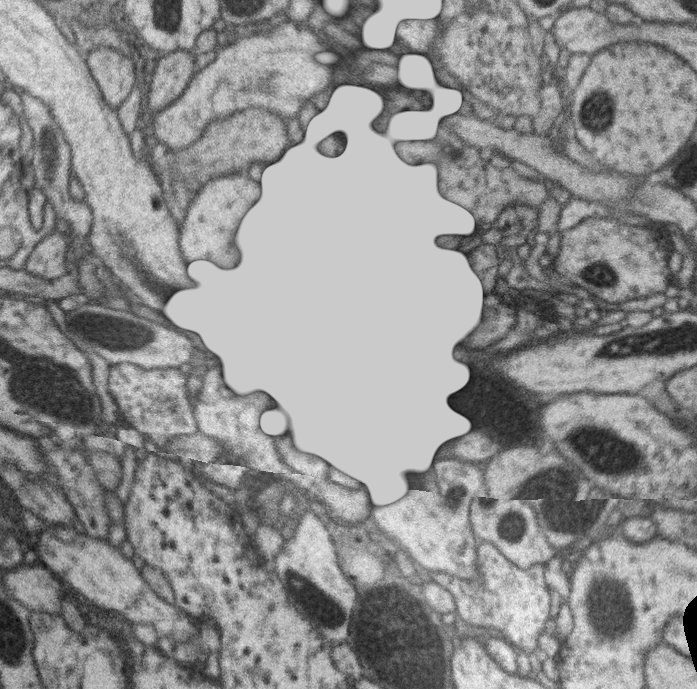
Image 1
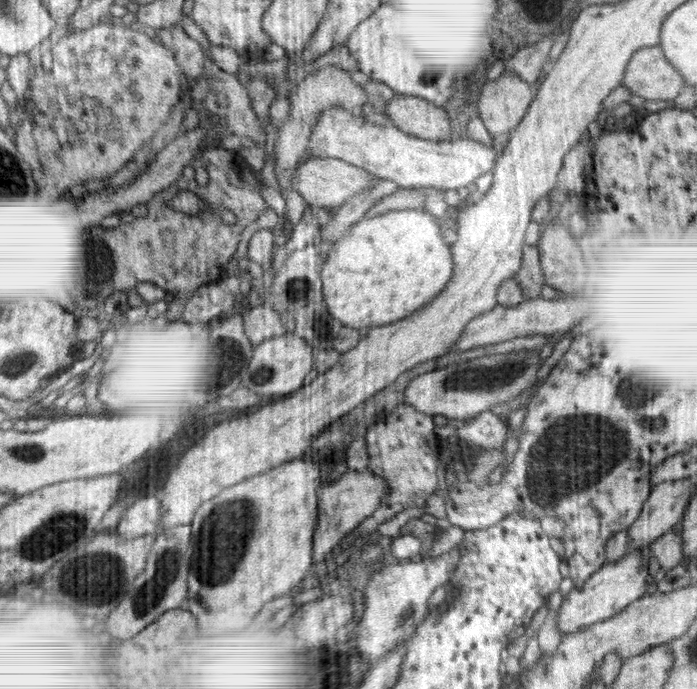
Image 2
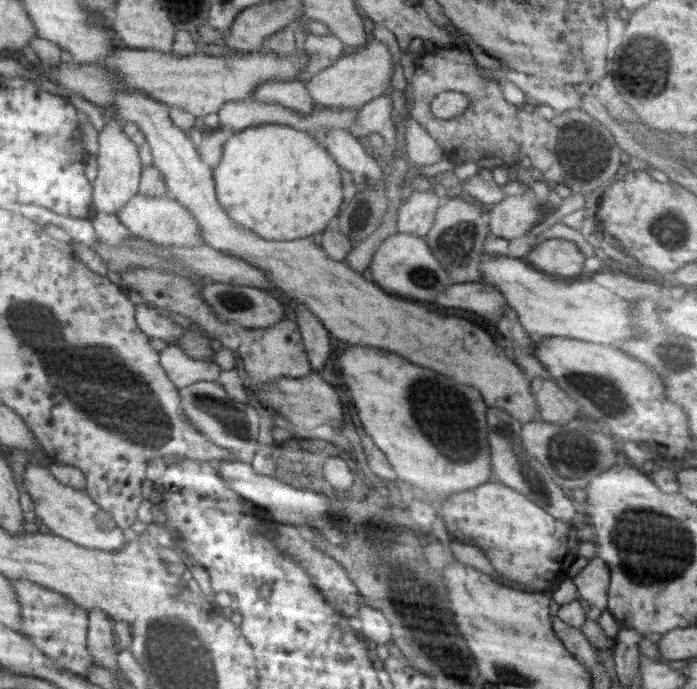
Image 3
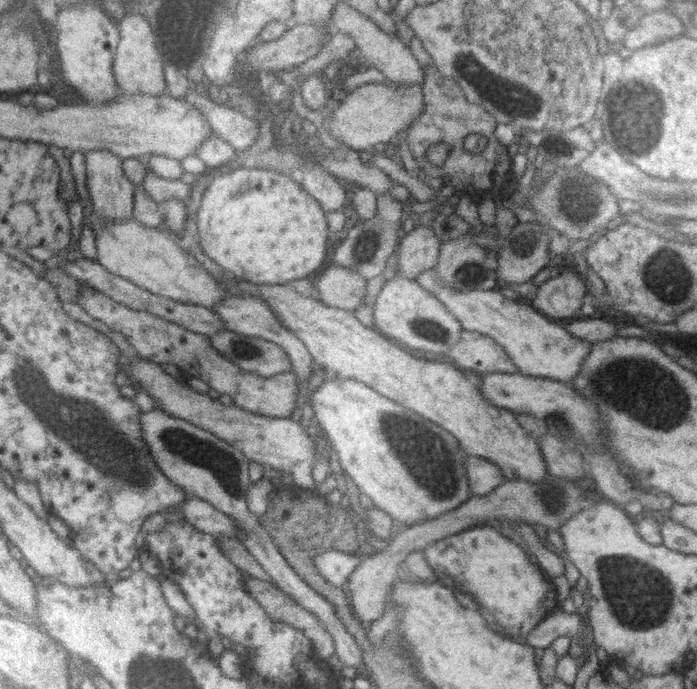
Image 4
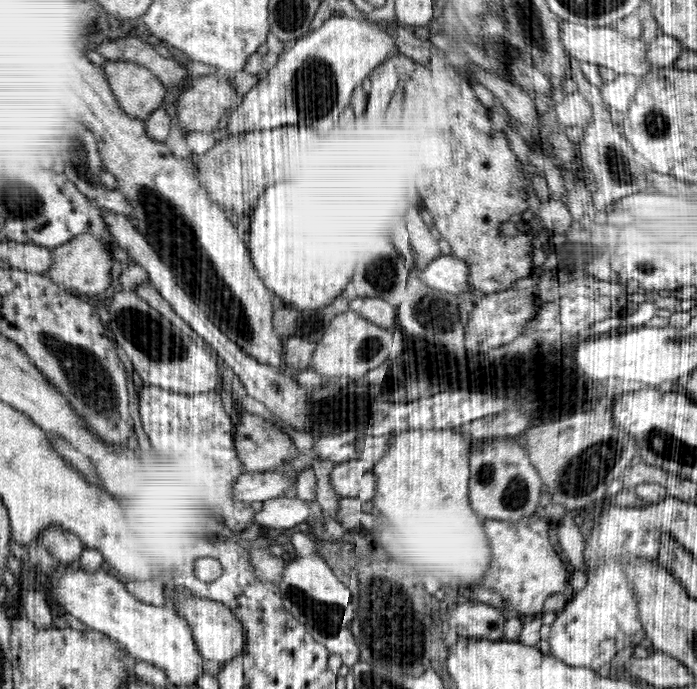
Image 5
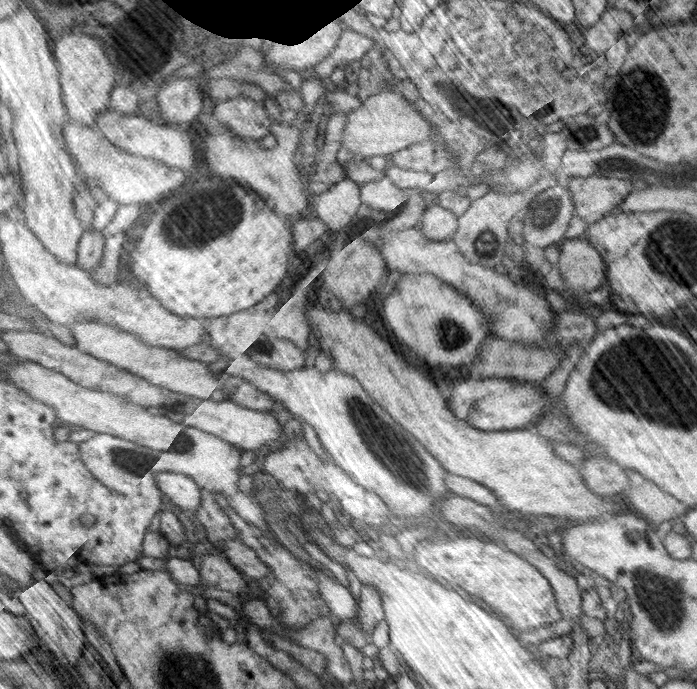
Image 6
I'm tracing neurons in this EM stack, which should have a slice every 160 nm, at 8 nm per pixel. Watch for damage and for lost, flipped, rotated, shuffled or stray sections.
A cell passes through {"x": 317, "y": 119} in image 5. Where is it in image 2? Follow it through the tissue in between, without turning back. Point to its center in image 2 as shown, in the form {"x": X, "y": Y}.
{"x": 450, "y": 164}

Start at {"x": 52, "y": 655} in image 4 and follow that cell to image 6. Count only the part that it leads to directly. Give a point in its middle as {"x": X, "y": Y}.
{"x": 9, "y": 636}

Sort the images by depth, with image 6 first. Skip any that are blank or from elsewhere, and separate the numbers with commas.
6, 4, 3, 2, 1, 5

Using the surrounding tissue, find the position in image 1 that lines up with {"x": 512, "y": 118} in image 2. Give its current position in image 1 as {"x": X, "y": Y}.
{"x": 107, "y": 80}

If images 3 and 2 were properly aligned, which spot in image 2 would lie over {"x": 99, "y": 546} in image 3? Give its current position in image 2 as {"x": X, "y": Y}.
{"x": 600, "y": 612}

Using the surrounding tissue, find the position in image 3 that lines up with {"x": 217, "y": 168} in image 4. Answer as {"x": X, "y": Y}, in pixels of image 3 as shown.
{"x": 226, "y": 122}

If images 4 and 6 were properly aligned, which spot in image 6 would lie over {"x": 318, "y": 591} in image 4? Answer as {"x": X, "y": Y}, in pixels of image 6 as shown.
{"x": 326, "y": 576}

